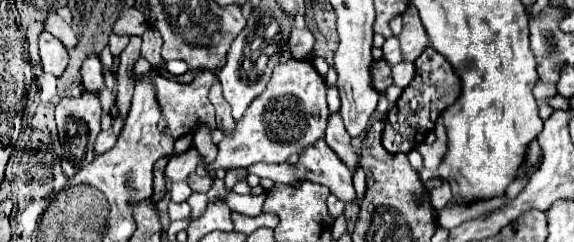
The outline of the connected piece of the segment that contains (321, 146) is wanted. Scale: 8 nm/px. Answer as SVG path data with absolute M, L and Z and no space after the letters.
M323 139L317 141L317 145L309 145L307 149L301 151L301 159L295 164L282 163L279 165L257 163L251 165L247 169L250 174L259 175L259 177L269 177L271 181L275 183L295 183L295 181L315 181L315 183L323 183L329 187L329 191L341 199L343 203L349 203L349 201L355 201L357 195L355 195L355 189L353 189L353 183L351 183L351 171L347 169L347 165L325 145Z

